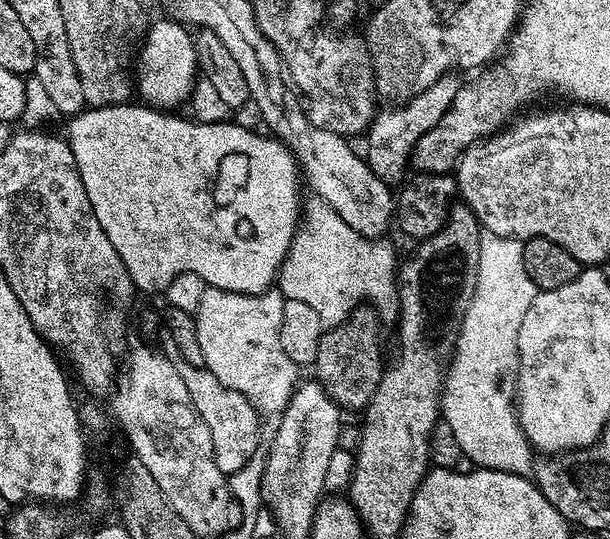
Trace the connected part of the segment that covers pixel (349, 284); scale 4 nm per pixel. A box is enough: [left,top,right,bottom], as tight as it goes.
[278,196,398,327]

